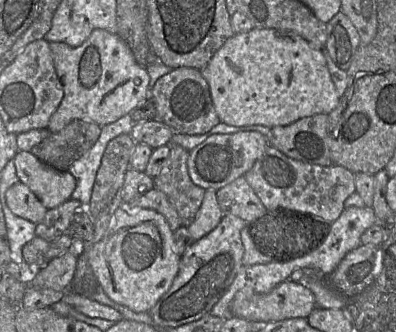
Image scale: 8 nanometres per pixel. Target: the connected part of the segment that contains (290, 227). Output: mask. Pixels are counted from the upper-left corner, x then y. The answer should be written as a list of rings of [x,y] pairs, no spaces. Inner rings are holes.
[[[291,209],[268,210],[261,218],[248,224],[256,249],[272,261],[287,262],[317,249],[330,231],[330,223],[311,213]]]

